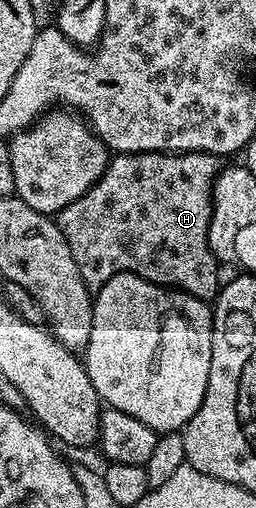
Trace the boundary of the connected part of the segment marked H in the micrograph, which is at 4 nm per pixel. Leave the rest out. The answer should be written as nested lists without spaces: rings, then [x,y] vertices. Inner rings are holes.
[[[129,152],[112,155],[108,159],[107,169],[103,171],[102,178],[84,196],[77,198],[77,202],[65,206],[57,214],[59,229],[65,242],[69,242],[69,250],[73,250],[73,262],[77,262],[77,270],[81,270],[81,278],[86,282],[87,289],[94,294],[99,291],[102,284],[109,282],[109,278],[122,272],[133,272],[151,284],[161,284],[165,288],[188,292],[199,300],[214,301],[221,287],[221,279],[219,280],[221,265],[209,246],[209,222],[211,221],[211,189],[214,188],[215,178],[220,171],[220,157],[211,156],[207,152]]]

